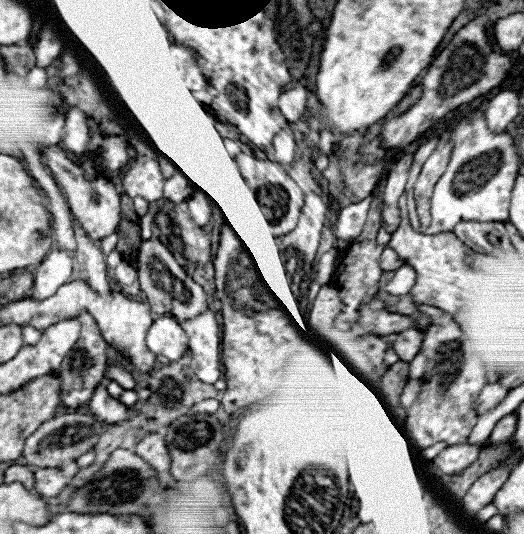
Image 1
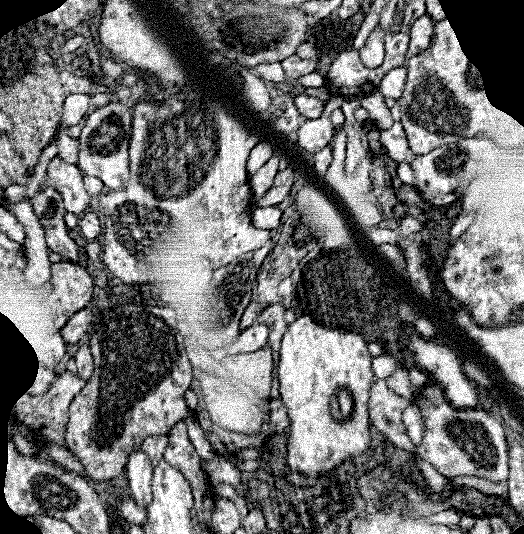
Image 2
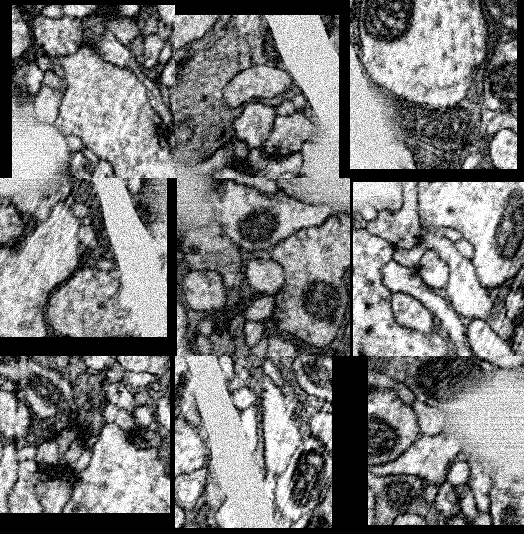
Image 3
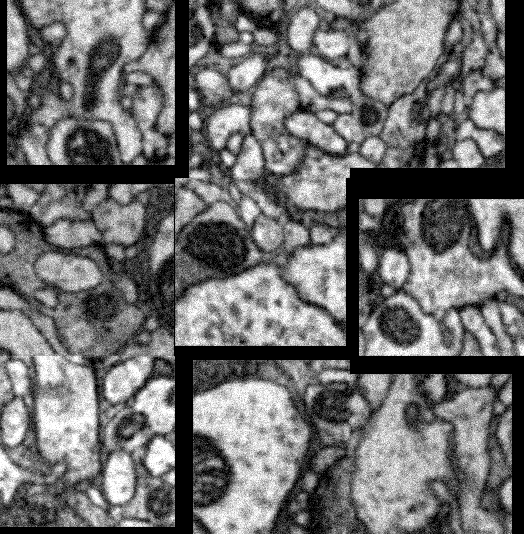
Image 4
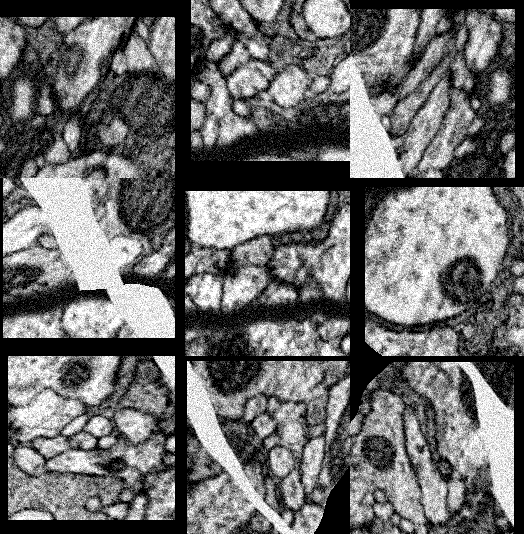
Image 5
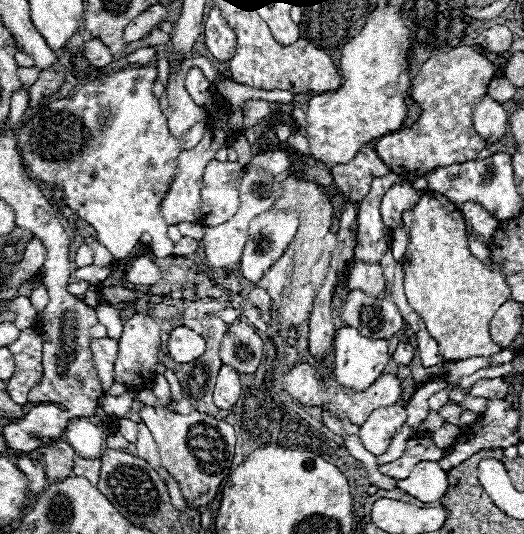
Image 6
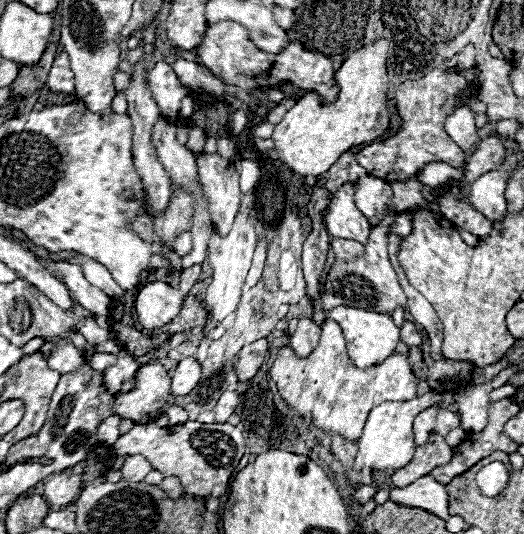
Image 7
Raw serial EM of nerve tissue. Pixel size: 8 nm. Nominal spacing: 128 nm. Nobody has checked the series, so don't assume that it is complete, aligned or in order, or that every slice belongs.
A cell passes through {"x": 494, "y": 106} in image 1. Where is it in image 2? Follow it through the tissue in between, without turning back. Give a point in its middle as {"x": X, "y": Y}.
{"x": 225, "y": 521}

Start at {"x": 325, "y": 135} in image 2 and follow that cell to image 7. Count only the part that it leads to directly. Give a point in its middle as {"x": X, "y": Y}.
{"x": 187, "y": 375}

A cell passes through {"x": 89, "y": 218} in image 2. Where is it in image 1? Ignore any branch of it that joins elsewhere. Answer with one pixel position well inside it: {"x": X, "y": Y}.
{"x": 488, "y": 399}

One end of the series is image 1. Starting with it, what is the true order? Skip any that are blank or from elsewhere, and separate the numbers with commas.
1, 4, 3, 6, 7, 5, 2

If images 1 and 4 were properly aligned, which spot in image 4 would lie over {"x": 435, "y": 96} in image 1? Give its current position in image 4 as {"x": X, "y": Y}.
{"x": 457, "y": 247}

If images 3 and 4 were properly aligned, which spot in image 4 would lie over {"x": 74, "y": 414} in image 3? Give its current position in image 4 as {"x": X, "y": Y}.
{"x": 206, "y": 26}

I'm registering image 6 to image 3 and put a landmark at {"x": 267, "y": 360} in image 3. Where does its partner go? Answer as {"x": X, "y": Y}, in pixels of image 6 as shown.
{"x": 278, "y": 368}

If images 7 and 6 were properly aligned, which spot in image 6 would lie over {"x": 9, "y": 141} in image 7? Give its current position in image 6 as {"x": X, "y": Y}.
{"x": 45, "y": 112}

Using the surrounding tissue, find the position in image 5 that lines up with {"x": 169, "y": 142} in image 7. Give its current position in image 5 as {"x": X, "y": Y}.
{"x": 446, "y": 77}

